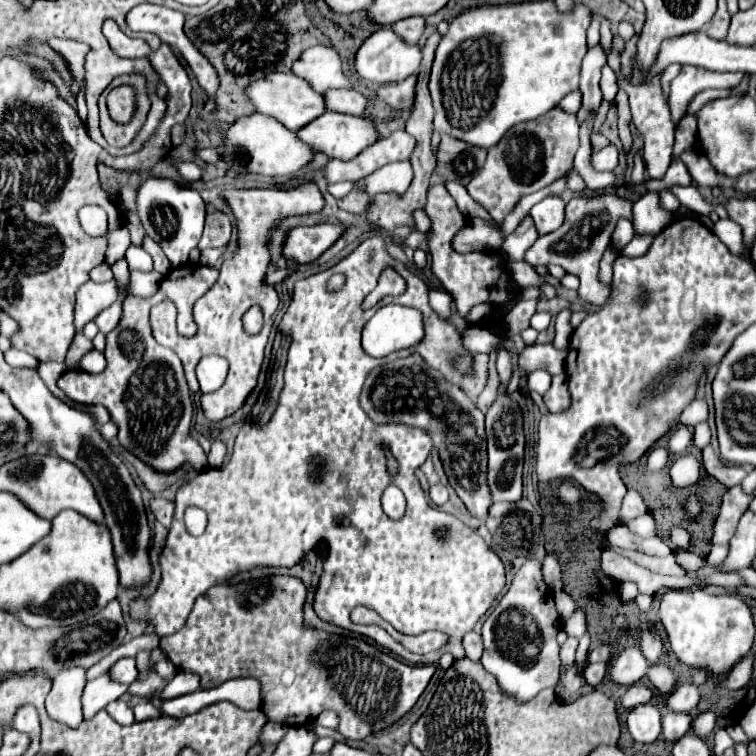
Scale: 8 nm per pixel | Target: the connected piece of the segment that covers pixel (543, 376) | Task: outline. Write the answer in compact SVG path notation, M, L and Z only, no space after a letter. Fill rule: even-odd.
M534 370L528 376L528 386L538 394L544 394L550 388L550 374L546 370Z

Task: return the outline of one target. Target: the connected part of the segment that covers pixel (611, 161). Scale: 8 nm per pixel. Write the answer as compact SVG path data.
M606 146L606 148L602 148L602 150L598 150L598 152L594 152L592 154L592 168L594 170L614 170L618 166L618 150L616 150L616 146Z

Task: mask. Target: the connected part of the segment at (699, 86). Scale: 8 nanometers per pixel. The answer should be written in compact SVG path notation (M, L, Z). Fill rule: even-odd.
M684 66L682 72L670 82L670 96L668 105L672 112L674 126L680 124L680 120L686 116L686 110L694 96L708 88L734 88L742 80L742 72L712 72L706 68L696 66Z

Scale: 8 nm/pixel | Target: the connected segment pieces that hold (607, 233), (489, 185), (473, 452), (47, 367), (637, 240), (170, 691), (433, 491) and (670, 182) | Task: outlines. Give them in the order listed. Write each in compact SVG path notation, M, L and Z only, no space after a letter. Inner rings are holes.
M600 194L600 196L574 196L566 204L566 220L564 224L550 232L540 236L532 248L528 248L524 260L532 266L550 266L558 264L568 274L574 274L580 278L578 294L582 300L592 302L596 306L602 306L608 298L608 286L602 286L598 282L598 264L612 242L612 232L620 218L632 220L632 202L628 198L620 198L616 194Z
M556 106L540 118L516 124L512 130L508 130L506 136L488 150L484 168L472 178L472 184L466 186L468 194L480 202L496 222L502 222L518 198L538 192L558 180L564 174L564 168L572 164L576 150L578 116Z
M412 354L408 358L386 362L370 372L360 394L360 406L374 422L404 422L430 432L450 486L456 490L472 516L480 520L488 516L492 494L486 480L488 456L484 414L464 392L460 392L460 388L448 384L438 370L430 368L422 360L422 356Z
M40 362L40 364L38 364L38 374L40 374L40 378L46 382L46 386L52 390L52 394L54 394L56 398L68 402L68 400L66 400L68 396L66 396L66 394L58 388L58 384L56 384L64 370L66 370L66 366L64 366L62 362Z
M638 234L638 236L634 236L634 240L622 250L622 254L624 254L624 256L642 256L642 254L650 248L650 244L652 244L654 238L656 238L656 234Z
M176 672L172 682L160 692L160 700L172 700L172 698L178 698L186 692L194 692L194 690L198 690L198 684L200 684L200 678L196 674Z
M438 482L438 484L432 484L430 490L428 490L428 494L430 494L432 502L438 504L438 506L442 506L442 504L448 500L448 490L446 490L440 482Z
M674 158L674 160L670 162L670 168L668 168L666 176L660 178L660 180L650 180L648 186L650 186L652 190L670 190L672 186L688 186L691 183L692 176L690 176L690 172L686 170L686 166L684 166L678 158Z

